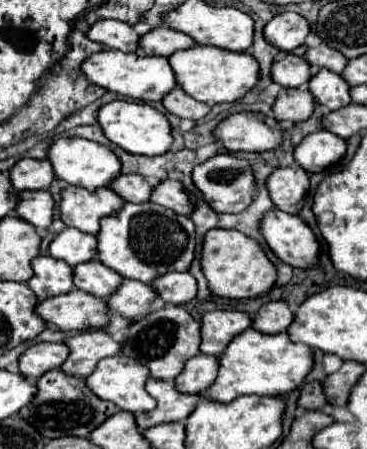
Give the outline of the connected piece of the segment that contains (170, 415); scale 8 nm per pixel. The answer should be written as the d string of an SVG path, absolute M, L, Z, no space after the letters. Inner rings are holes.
M148 378L146 392L158 402L154 410L150 412L138 412L136 424L140 430L146 430L150 426L162 424L162 422L176 422L190 416L192 408L200 400L200 396L184 396L182 392L176 392L172 382L164 380L152 380Z

